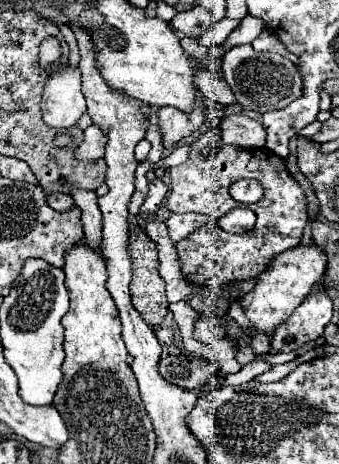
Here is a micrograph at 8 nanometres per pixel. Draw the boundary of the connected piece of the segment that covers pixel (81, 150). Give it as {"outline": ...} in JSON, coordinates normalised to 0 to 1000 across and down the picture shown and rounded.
{"outline":[[[265,272],[248,280],[248,302],[224,319],[218,341],[242,345],[242,349],[283,349],[283,345],[307,341],[307,310],[313,310],[307,284],[283,272]]]}

